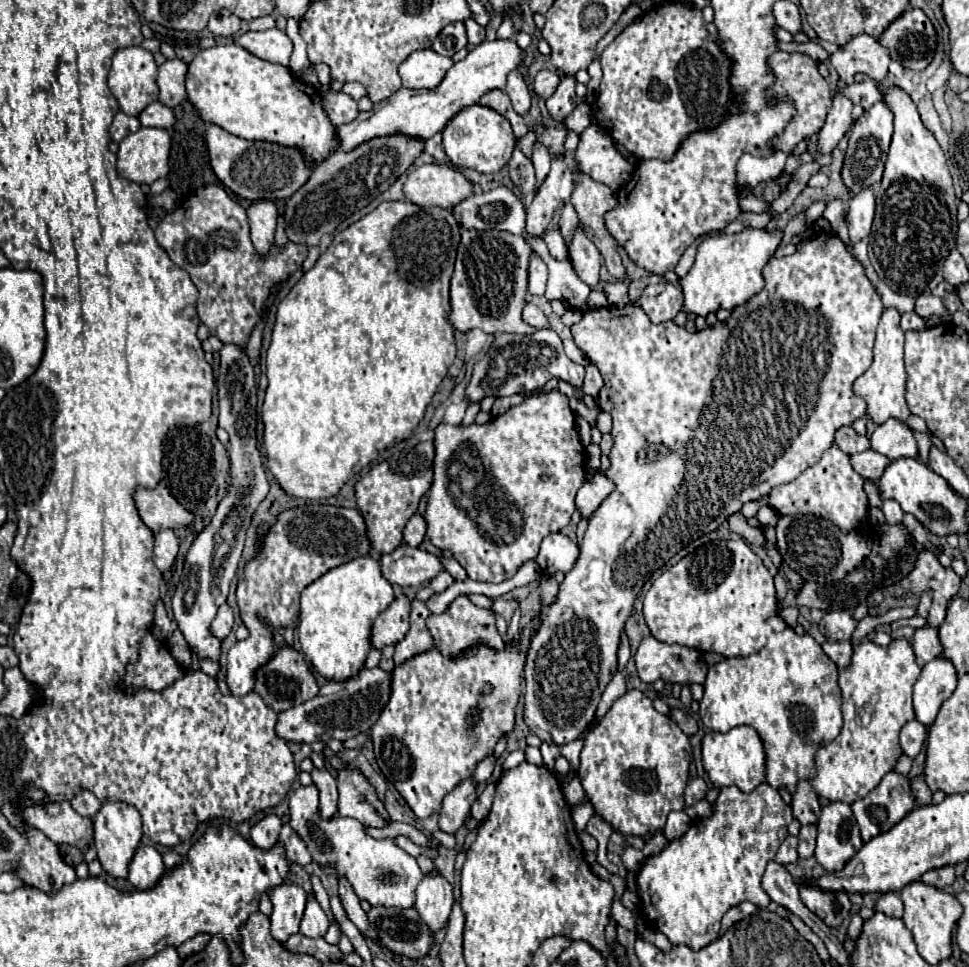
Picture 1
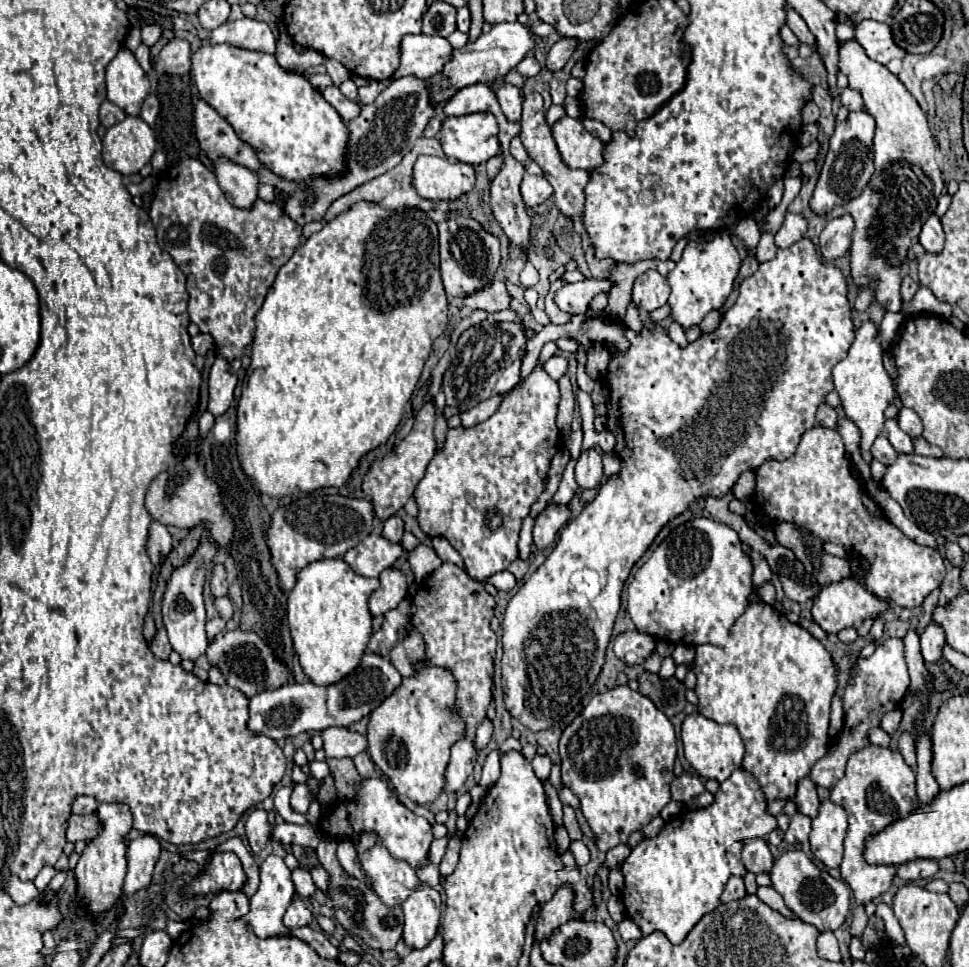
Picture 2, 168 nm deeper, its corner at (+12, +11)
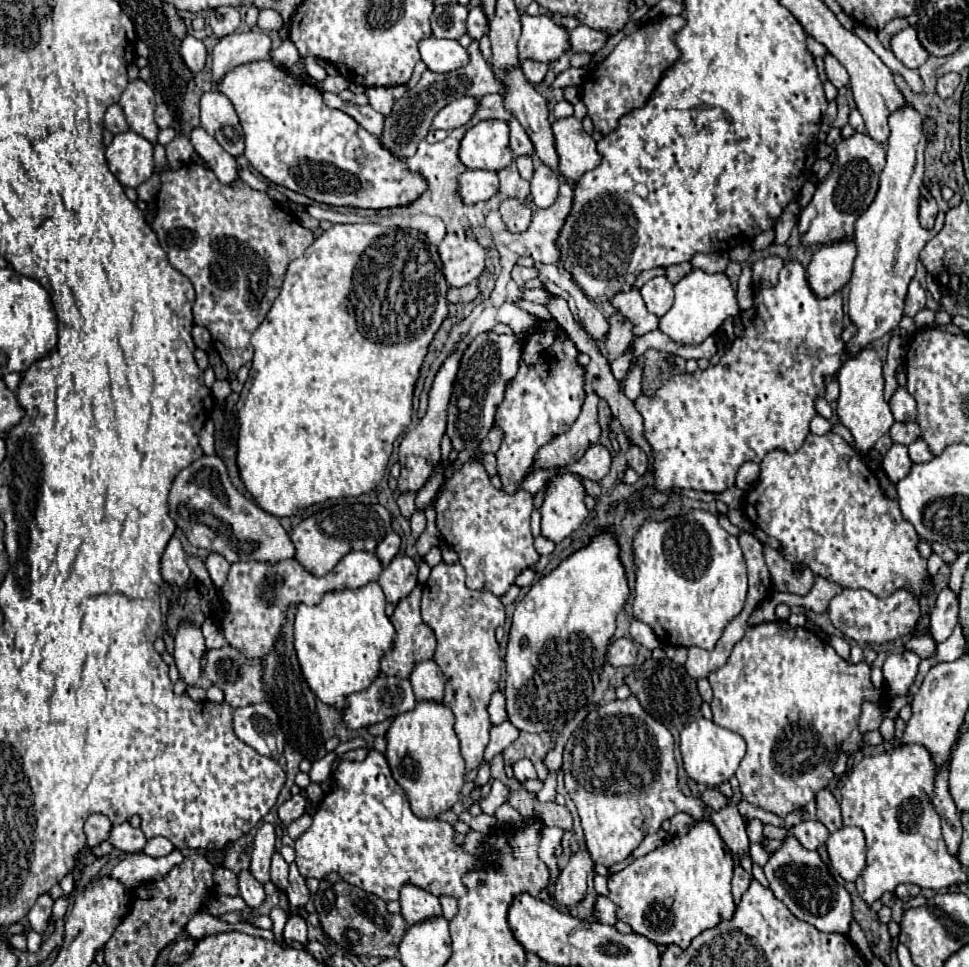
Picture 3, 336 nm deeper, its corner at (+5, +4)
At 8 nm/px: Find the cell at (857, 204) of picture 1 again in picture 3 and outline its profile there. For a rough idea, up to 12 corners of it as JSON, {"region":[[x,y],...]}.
{"region":[[851,239],[819,247],[807,265],[815,297],[827,299],[851,279]]}

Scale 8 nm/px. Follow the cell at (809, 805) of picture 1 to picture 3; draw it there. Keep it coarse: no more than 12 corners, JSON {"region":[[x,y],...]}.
{"region":[[829,789],[817,793],[817,819],[833,833],[843,827]]}

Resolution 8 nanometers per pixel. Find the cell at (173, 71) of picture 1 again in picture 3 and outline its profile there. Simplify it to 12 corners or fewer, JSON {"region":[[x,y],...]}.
{"region":[[187,35],[181,43],[185,65],[199,73],[205,67],[203,41]]}

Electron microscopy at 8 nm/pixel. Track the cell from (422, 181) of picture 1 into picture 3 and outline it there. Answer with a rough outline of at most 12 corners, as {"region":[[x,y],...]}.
{"region":[[465,171],[459,191],[465,205],[489,201],[499,191],[495,171]]}

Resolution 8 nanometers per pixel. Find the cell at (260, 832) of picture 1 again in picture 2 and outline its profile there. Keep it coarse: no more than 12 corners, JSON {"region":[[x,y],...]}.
{"region":[[264,808],[246,820],[246,836],[254,854],[270,840]]}

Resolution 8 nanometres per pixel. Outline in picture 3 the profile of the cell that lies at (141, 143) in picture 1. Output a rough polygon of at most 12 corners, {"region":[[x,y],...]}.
{"region":[[133,131],[105,151],[123,187],[139,187],[155,169],[153,145]]}

